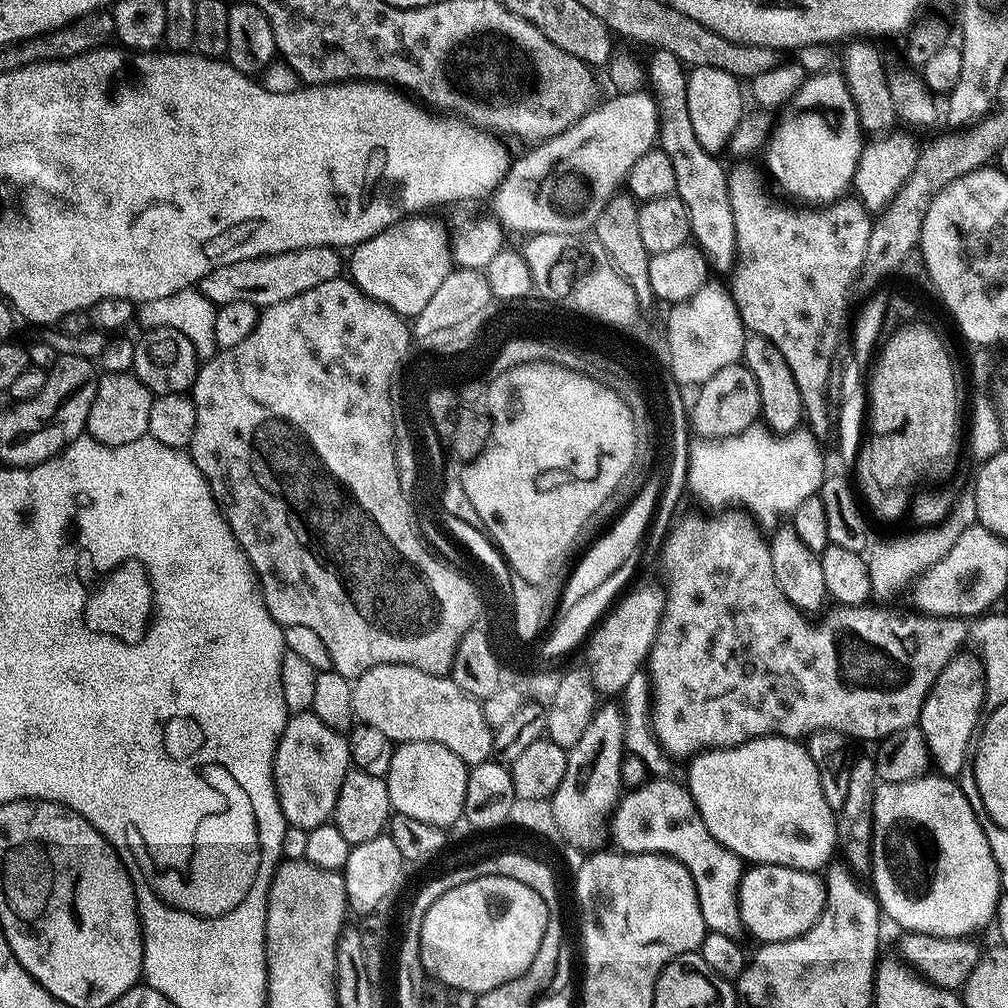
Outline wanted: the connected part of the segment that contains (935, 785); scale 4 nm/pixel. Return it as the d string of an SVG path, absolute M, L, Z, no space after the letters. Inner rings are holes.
M925 774L917 780L876 785L876 797L872 803L872 866L870 881L876 887L874 896L878 901L883 915L888 916L896 924L901 924L905 933L918 935L938 936L948 940L963 940L975 937L975 932L980 932L984 927L993 923L996 915L996 903L1000 901L1002 889L1000 887L1000 871L994 862L994 854L990 850L990 842L986 842L986 834L980 825L980 817L974 814L970 802L966 798L964 788L955 779L945 778L939 774Z

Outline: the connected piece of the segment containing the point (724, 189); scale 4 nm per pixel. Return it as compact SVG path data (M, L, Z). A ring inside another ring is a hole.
M661 48L653 49L646 62L648 86L658 107L658 144L674 166L676 191L688 210L695 243L703 249L716 271L729 271L735 261L736 242L733 212L728 194L728 174L715 155L700 145L690 121L686 98L687 71L676 54Z

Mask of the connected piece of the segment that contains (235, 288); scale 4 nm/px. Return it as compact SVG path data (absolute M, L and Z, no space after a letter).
M310 246L309 248L291 248L285 252L279 252L278 254L270 254L269 256L259 256L258 258L246 258L242 262L230 262L230 266L218 266L218 270L210 270L210 274L206 274L200 279L198 285L200 292L214 305L225 304L226 302L250 302L256 305L257 308L263 310L274 306L278 302L286 302L286 298L294 298L298 294L302 294L306 290L314 290L314 286L322 286L322 282L330 282L331 280L341 279L342 273L345 271L346 264L342 259L340 261L341 253L332 246Z

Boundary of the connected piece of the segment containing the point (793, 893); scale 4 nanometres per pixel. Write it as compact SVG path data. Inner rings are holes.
M758 864L749 867L740 879L740 917L747 935L757 936L757 941L773 944L793 940L806 934L818 922L828 903L828 889L816 872L803 872L797 868L783 868L777 864Z

